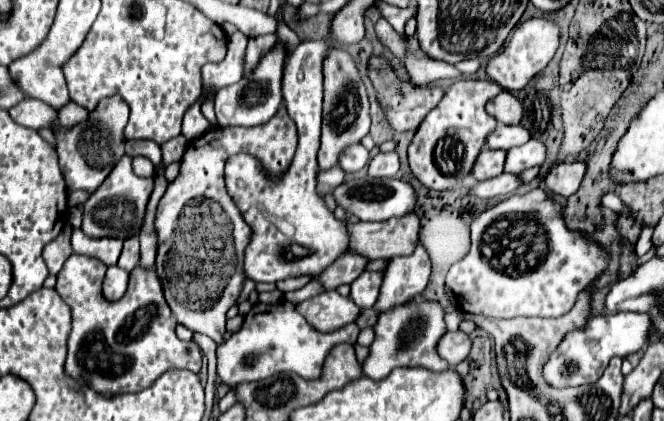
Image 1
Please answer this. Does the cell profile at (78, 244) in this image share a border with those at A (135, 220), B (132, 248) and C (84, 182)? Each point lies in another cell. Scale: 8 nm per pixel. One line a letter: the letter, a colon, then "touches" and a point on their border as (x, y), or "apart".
A: touches (100, 237)
B: touches (120, 253)
C: apart

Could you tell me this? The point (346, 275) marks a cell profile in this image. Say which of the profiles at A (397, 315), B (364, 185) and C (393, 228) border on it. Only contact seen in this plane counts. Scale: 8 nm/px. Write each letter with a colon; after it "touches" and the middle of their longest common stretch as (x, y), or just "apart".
A: apart
B: apart
C: touches (360, 254)

